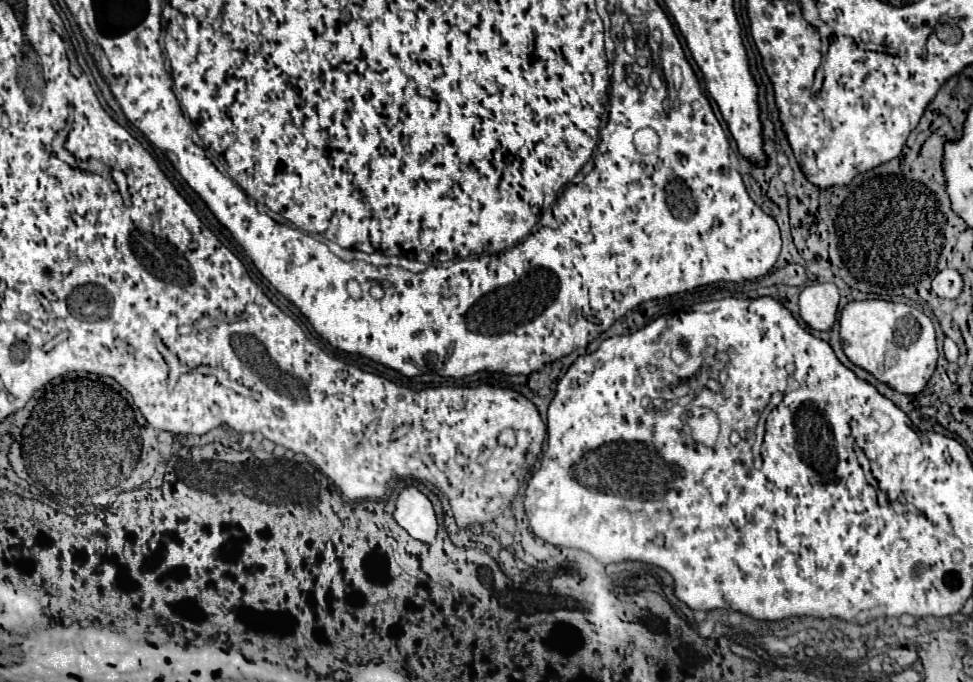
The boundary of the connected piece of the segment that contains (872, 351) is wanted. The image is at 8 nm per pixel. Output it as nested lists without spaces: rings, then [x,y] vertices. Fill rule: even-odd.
[[[884,299],[848,301],[840,313],[840,339],[842,339],[844,353],[848,355],[848,359],[854,365],[872,373],[878,381],[890,385],[892,389],[896,389],[900,393],[908,393],[908,395],[920,393],[936,369],[938,351],[936,351],[934,325],[924,315],[924,311],[910,307],[906,303],[894,303],[894,301],[884,301]]]

